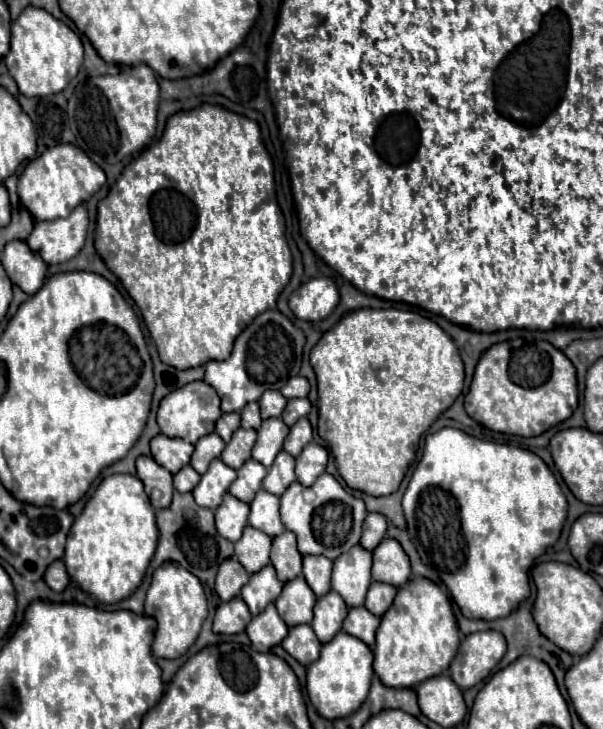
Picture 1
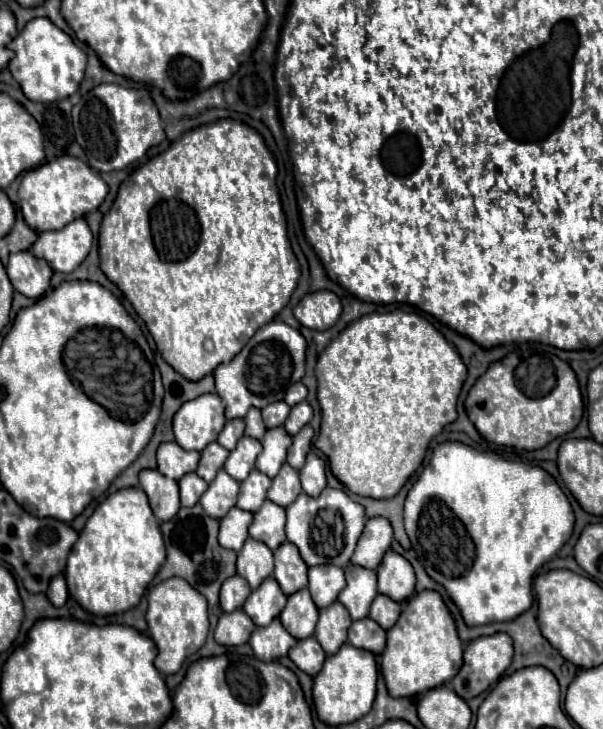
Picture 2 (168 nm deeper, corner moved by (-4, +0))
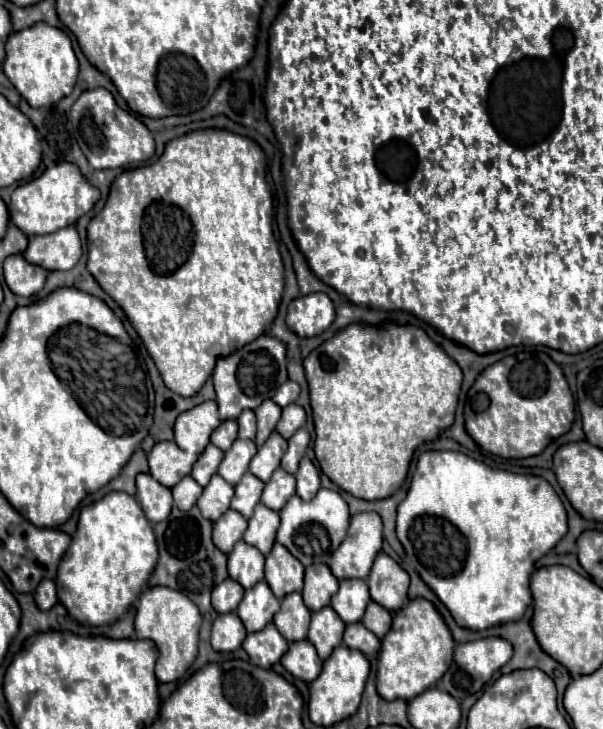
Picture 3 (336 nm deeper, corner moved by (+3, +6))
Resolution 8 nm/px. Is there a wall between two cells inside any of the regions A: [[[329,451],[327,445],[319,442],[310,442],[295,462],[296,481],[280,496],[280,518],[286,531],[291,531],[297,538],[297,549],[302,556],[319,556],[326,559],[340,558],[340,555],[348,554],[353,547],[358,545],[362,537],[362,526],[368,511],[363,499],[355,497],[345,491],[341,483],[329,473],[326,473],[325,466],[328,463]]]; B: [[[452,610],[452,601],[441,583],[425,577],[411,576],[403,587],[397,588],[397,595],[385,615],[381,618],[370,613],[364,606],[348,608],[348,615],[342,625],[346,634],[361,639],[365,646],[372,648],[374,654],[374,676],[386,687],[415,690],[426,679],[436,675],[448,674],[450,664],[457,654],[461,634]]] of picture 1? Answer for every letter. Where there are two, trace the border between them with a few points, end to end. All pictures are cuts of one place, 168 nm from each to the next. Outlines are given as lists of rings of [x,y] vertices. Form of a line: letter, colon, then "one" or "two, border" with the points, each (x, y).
A: two, border (325, 472), (308, 486), (303, 486), (296, 481)
B: two, border (380, 618), (375, 631), (373, 648)

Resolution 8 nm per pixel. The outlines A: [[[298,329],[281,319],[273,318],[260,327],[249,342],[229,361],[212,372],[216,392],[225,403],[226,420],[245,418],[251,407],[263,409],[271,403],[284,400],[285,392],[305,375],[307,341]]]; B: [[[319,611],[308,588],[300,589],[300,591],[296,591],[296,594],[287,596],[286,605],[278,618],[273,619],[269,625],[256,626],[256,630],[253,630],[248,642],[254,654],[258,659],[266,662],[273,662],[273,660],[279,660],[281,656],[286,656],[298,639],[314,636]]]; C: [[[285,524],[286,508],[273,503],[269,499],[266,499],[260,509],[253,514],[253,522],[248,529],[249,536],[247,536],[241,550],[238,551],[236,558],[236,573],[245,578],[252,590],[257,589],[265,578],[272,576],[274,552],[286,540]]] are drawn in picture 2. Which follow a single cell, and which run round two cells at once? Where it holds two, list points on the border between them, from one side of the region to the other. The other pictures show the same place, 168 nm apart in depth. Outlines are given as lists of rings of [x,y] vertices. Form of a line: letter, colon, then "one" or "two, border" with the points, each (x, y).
A: one
B: two, border (278, 618), (281, 625), (297, 639)
C: two, border (249, 536), (261, 540), (274, 551)

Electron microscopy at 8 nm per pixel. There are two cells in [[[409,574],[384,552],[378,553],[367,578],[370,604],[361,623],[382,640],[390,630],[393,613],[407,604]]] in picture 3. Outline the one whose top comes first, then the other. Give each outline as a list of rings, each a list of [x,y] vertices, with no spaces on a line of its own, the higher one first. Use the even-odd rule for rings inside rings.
[[[384,552],[378,553],[367,578],[371,600],[395,613],[409,599],[409,574],[399,563]]]
[[[370,600],[370,604],[366,606],[366,612],[362,616],[361,623],[365,625],[366,629],[369,629],[382,640],[383,637],[390,630],[393,613],[390,610],[384,609],[384,607]]]

